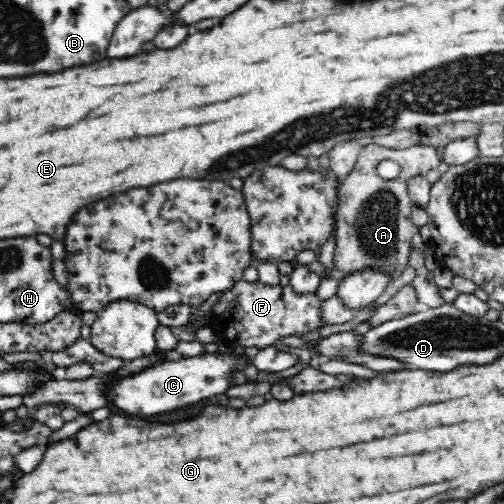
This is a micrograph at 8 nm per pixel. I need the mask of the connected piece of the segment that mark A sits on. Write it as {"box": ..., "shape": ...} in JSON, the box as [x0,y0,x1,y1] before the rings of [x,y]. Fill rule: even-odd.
{"box":[333,143,438,279],"shape":[[[371,143],[362,148],[352,172],[338,184],[333,265],[342,271],[343,276],[374,269],[388,273],[393,279],[409,266],[409,256],[413,249],[412,238],[417,227],[410,218],[413,200],[408,194],[406,180],[416,174],[426,175],[430,168],[438,168],[436,147],[431,145],[389,149]],[[381,160],[398,162],[400,172],[397,178],[385,180],[378,176],[376,165]]]}

